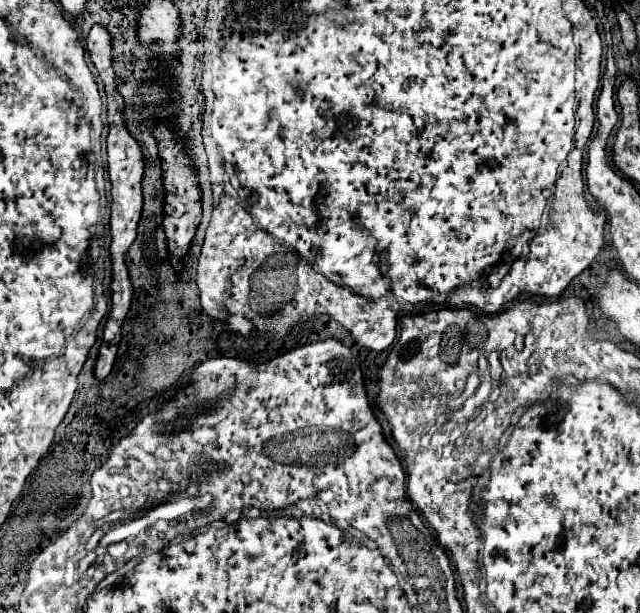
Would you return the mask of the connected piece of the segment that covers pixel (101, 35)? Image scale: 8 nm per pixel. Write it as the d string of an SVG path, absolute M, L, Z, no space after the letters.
M93 25L87 37L87 49L93 63L111 63L111 35L103 25Z

